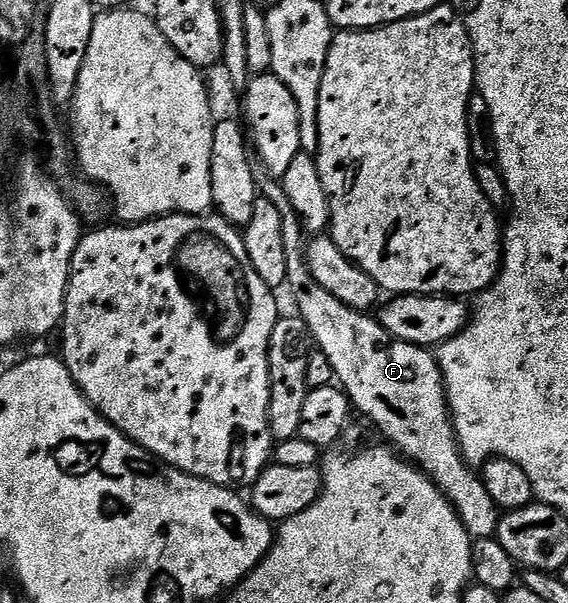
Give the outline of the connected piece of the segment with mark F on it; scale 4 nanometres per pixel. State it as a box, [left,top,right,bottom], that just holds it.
[252,161,502,539]

